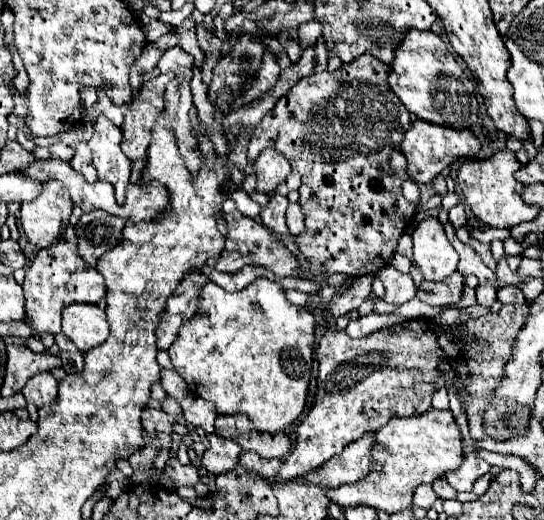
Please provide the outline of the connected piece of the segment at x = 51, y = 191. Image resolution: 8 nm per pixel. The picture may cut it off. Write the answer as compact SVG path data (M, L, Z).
M55 180L43 182L39 196L21 204L21 226L37 248L47 248L57 242L71 218L71 202L61 196L61 184Z

